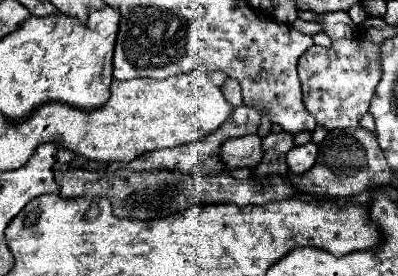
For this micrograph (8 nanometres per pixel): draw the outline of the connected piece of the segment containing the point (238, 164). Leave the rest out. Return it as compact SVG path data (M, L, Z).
M257 134L241 136L227 140L223 144L223 164L233 170L233 168L255 168L263 160L263 148L261 148L261 138Z

